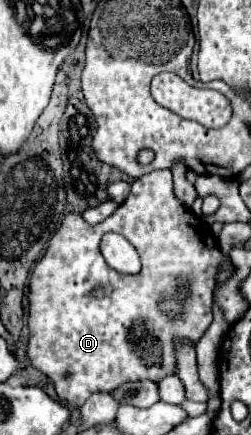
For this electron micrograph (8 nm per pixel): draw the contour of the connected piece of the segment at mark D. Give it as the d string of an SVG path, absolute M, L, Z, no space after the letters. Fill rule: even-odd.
M162 169L162 171L152 171L152 173L146 173L142 175L138 181L132 183L132 191L128 195L128 199L118 207L118 211L114 215L110 215L106 221L98 223L98 225L88 225L80 213L68 213L62 221L62 225L58 227L56 235L50 239L48 243L48 249L44 253L44 257L36 263L34 271L32 271L32 279L30 279L30 293L28 293L28 299L30 299L30 315L28 315L28 325L30 325L30 339L28 339L28 359L30 359L30 365L34 365L36 369L40 369L42 373L46 373L52 381L54 381L54 387L56 387L56 393L60 399L64 399L66 403L72 403L76 407L82 407L86 403L86 399L96 393L98 389L106 389L106 391L112 391L116 389L118 385L126 383L126 381L144 381L144 379L150 379L150 381L162 381L164 377L168 375L176 375L177 365L175 357L174 339L187 339L194 345L198 343L205 331L210 327L212 323L212 289L214 289L214 283L216 283L216 277L218 277L218 271L220 271L220 265L224 261L230 261L230 255L224 253L222 249L218 249L218 241L216 237L212 235L208 223L204 223L202 219L198 219L192 209L188 209L186 205L182 205L178 201L178 197L174 195L174 185L172 185L172 173L168 169ZM108 231L116 231L120 235L124 235L134 247L136 251L140 253L142 257L142 269L140 273L136 275L122 275L118 271L114 271L112 267L106 265L102 253L100 253L100 239L104 233ZM176 291L182 291L188 295L188 299L192 299L192 309L186 309L176 321L166 317L160 309L158 309L158 299L166 293L166 295L172 295Z

